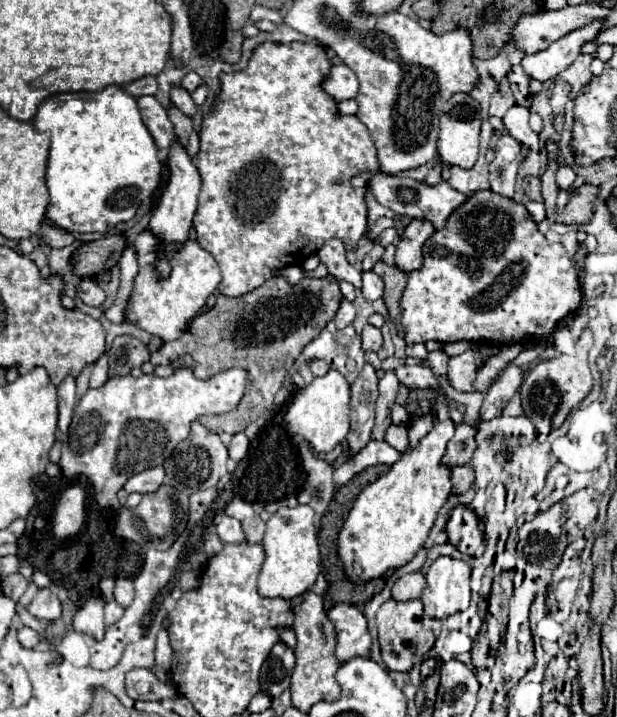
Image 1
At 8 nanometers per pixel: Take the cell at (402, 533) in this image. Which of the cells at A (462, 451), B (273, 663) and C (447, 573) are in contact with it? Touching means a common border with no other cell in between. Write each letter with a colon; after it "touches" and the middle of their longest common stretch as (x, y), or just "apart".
A: touches (445, 449)
B: apart
C: apart

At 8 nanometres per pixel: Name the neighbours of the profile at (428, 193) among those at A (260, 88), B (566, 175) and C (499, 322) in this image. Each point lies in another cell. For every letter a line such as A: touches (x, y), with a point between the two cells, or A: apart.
A: touches (358, 175)
B: apart
C: touches (449, 214)

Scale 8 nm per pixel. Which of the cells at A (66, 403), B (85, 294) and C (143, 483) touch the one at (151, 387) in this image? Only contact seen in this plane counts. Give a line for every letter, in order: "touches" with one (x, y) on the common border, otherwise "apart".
A: touches (71, 418)
B: apart
C: touches (139, 472)

